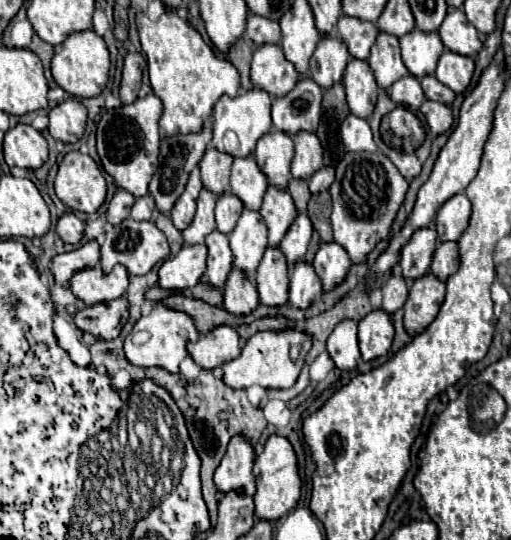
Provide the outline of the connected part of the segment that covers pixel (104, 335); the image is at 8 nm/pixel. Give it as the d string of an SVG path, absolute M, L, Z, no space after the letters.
M119 297L111 303L99 303L85 307L75 315L75 325L83 333L91 333L97 339L115 339L129 319L129 303L125 297Z

